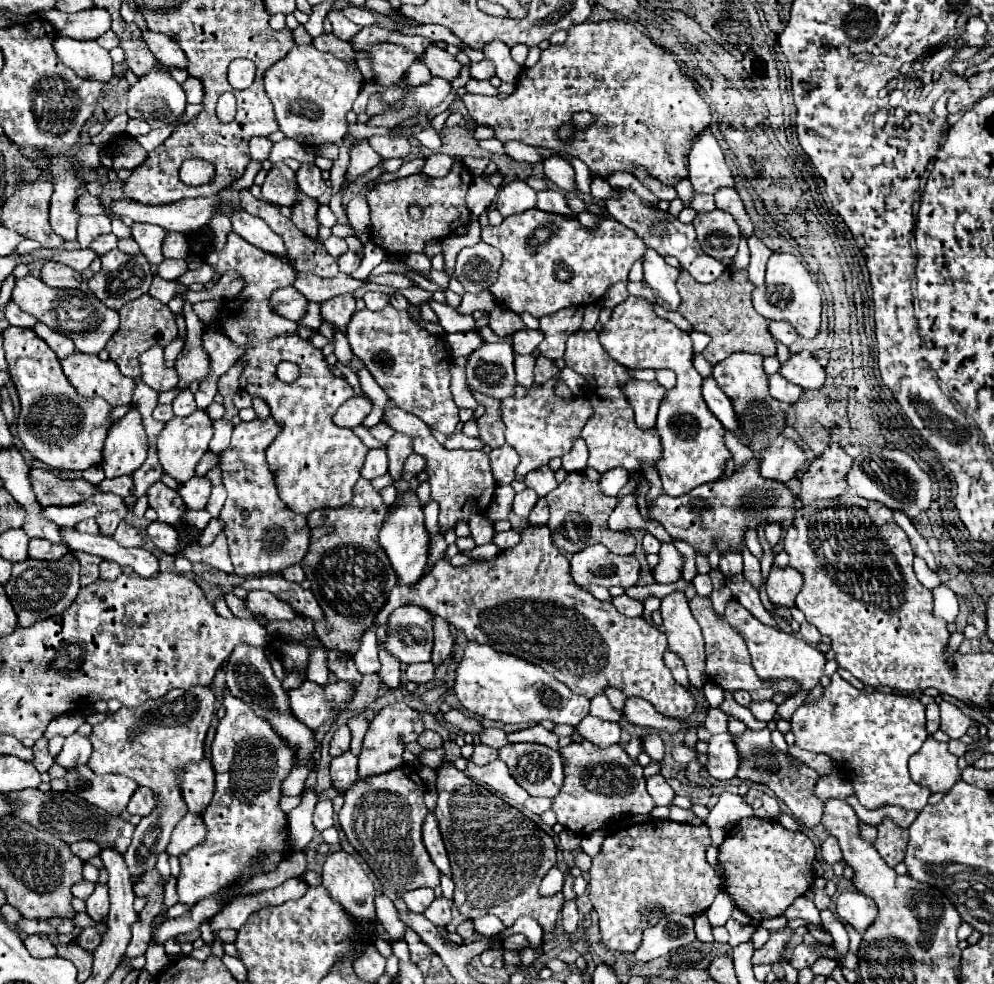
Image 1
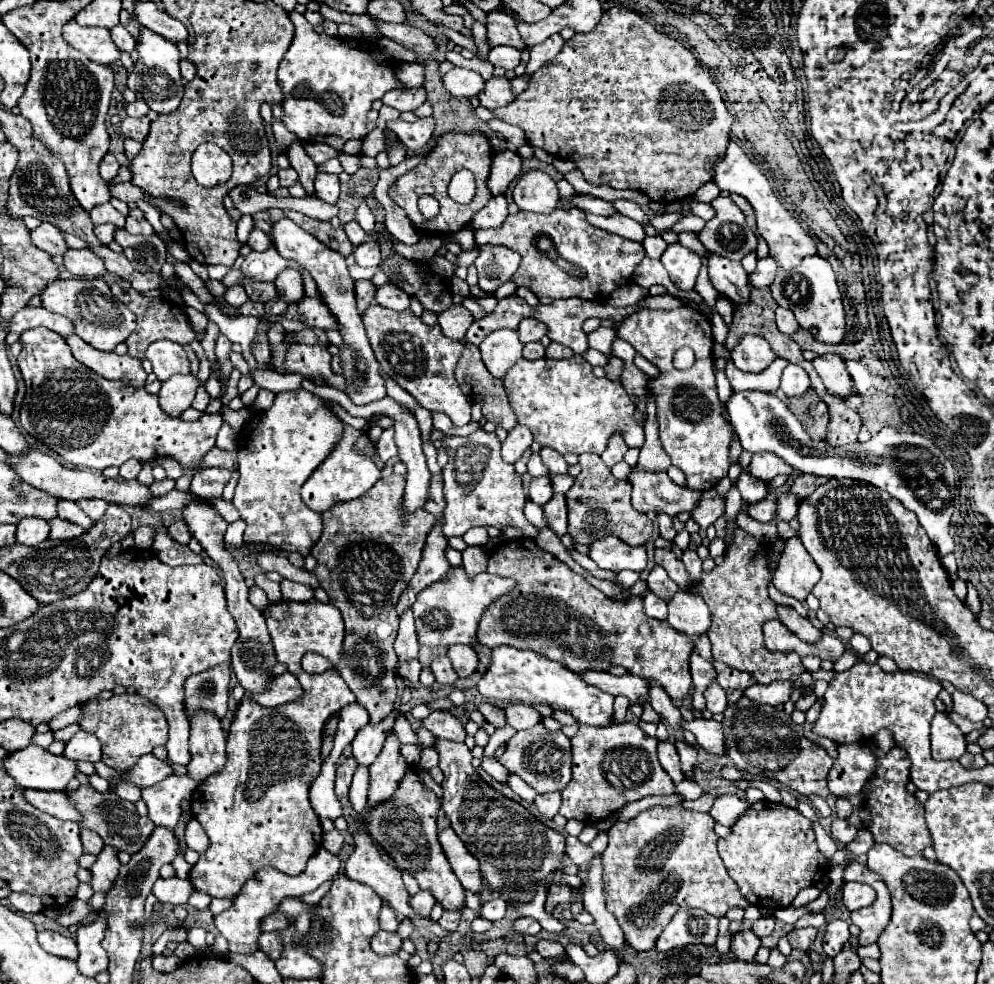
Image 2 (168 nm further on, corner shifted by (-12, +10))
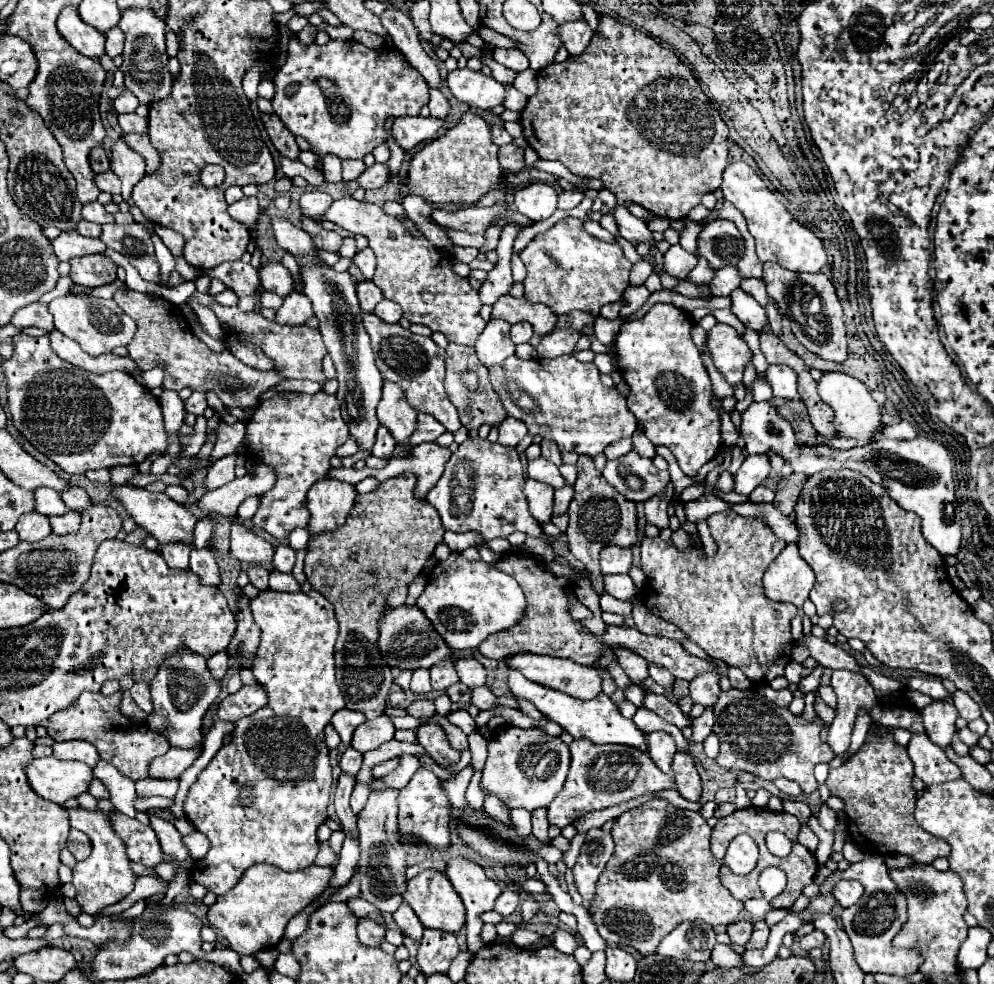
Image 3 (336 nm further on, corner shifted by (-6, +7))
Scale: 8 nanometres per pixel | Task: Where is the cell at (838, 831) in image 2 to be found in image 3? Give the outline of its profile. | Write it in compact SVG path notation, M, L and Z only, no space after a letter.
M822 806L820 808L820 814L818 814L818 820L820 820L820 826L832 834L836 834L836 828L838 828L838 820L836 820L836 812L830 810L828 806Z

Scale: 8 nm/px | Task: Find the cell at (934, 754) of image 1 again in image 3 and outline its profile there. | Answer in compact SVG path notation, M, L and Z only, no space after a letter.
M936 700L930 706L922 708L922 722L924 722L924 730L928 734L928 738L940 746L940 748L948 748L952 744L952 738L956 734L956 718L958 712L954 708L954 704Z

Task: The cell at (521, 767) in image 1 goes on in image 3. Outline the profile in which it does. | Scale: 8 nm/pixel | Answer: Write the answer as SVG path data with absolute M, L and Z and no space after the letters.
M504 726L496 732L496 738L488 742L488 760L482 770L484 772L482 790L498 794L508 808L526 808L530 812L536 808L548 808L554 796L564 786L564 780L568 776L568 766L570 766L570 750L558 736L546 736L540 728L522 730L514 726Z

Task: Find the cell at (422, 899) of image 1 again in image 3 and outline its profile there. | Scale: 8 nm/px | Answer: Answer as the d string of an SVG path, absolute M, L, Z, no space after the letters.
M402 902L400 908L392 916L394 916L394 922L400 926L400 930L402 930L404 936L410 936L414 940L418 940L422 936L424 926L420 924L416 912L412 912L412 908L408 908L408 904Z

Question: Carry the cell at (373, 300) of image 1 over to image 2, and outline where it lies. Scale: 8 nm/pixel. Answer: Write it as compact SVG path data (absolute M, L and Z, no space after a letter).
M386 283L376 291L376 303L392 311L406 311L410 307L410 297L406 297L406 293L402 293L396 285Z

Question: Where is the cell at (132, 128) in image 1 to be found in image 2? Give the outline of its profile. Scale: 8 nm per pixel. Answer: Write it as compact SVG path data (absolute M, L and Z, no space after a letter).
M140 99L126 105L126 113L128 113L130 117L146 117L148 111L150 111L150 107L148 107L144 101L140 101Z

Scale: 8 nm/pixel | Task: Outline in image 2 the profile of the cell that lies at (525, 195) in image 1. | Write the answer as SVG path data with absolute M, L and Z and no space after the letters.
M530 171L522 175L512 191L514 203L522 211L552 213L558 207L558 187L544 171Z

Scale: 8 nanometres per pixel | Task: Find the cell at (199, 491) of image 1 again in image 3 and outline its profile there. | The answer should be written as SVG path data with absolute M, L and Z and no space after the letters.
M230 454L230 456L224 456L224 458L216 460L208 468L208 474L204 478L204 488L206 490L216 490L216 488L232 482L236 478L234 476L234 462L236 462L236 454Z

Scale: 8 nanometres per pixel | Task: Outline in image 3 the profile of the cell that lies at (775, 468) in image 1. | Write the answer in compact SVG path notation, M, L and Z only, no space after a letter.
M746 456L742 468L734 474L734 490L738 494L750 494L770 476L770 470L768 456Z

